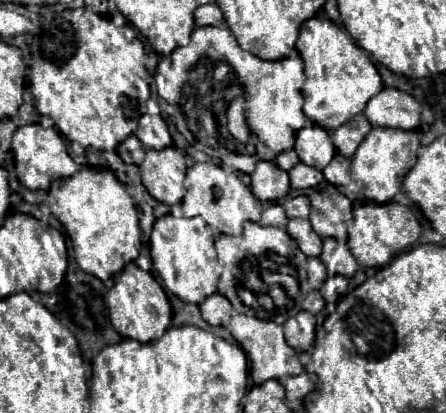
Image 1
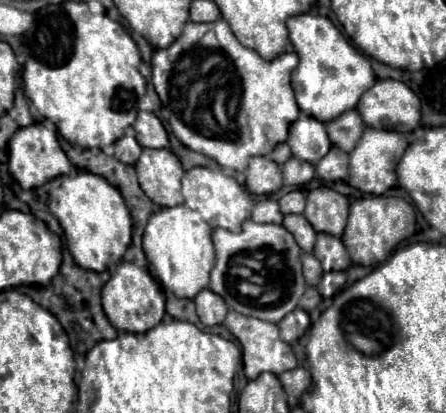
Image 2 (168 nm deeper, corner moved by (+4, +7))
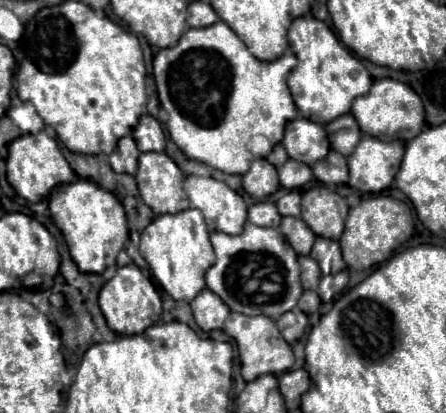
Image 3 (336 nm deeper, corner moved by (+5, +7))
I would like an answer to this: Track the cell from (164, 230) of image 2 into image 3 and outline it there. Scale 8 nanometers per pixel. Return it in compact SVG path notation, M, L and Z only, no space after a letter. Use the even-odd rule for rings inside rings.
M188 208L178 214L156 216L140 238L140 254L150 264L154 278L174 298L190 302L204 286L204 274L214 264L214 248L202 212Z

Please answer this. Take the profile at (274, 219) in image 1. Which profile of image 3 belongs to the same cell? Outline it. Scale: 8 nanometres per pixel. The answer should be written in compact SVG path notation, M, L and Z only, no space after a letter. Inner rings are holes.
M256 202L248 208L248 220L252 224L258 224L258 226L272 226L272 228L278 228L280 226L280 212L276 208L274 202Z

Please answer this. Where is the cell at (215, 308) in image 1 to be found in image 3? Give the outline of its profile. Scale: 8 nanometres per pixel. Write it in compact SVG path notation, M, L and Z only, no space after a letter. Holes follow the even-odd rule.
M204 288L190 302L190 308L194 312L196 324L206 332L222 328L226 316L230 314L230 308L226 308L226 304L222 304L222 300L218 300L218 296L214 296L214 292L210 292L208 288Z

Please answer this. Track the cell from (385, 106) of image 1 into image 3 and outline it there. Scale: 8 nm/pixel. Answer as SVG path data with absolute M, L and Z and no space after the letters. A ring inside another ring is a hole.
M392 78L376 80L368 94L358 96L352 104L352 114L364 134L378 136L382 140L402 140L408 142L424 128L424 108L420 96L408 86Z

